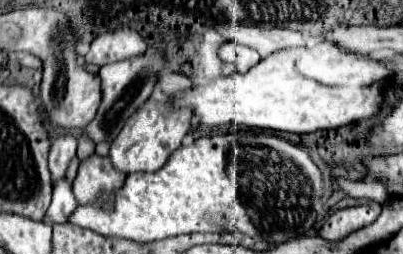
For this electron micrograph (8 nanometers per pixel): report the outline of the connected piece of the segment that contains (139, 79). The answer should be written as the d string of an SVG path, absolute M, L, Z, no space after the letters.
M150 47L144 55L140 57L132 57L120 63L112 63L112 65L104 65L100 69L100 81L102 81L102 103L100 109L94 117L94 121L84 129L84 133L88 135L90 141L94 141L94 145L106 141L112 143L118 133L122 131L122 127L126 125L126 119L130 119L130 115L134 115L134 111L138 111L138 107L150 97L158 73L164 69L164 59L160 57L160 53Z

